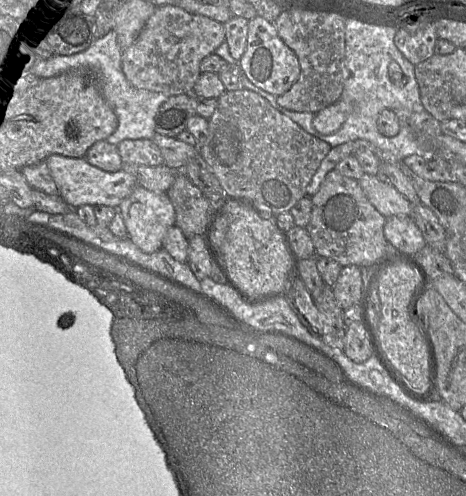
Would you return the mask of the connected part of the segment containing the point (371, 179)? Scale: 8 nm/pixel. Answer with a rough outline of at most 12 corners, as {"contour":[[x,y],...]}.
{"contour":[[366,173],[358,181],[384,217],[411,216],[393,185]]}

